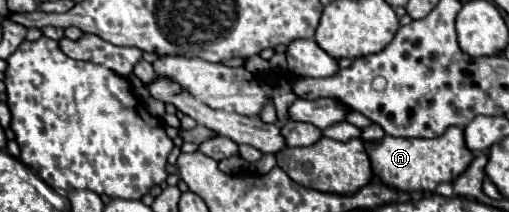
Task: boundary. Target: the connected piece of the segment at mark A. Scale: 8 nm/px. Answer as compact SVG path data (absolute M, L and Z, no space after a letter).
M448 128L442 136L436 138L396 138L384 136L378 142L364 142L364 148L370 156L372 170L380 180L396 192L434 192L442 182L454 182L472 162L472 152L464 144L462 128Z

